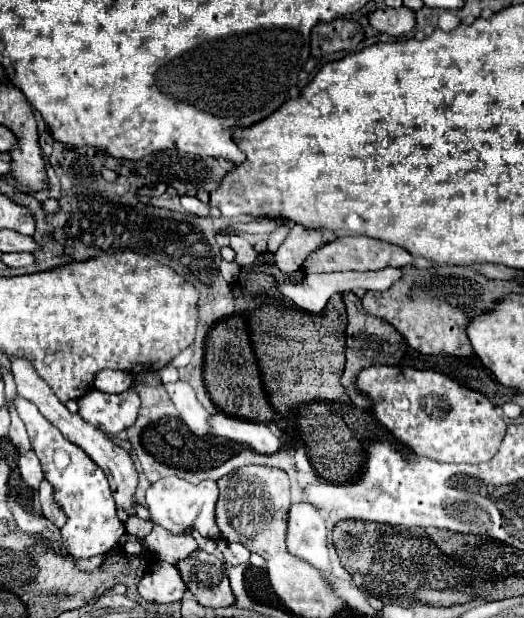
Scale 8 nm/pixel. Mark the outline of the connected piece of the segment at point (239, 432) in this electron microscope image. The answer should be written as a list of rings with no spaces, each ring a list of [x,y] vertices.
[[[217,412],[211,416],[211,426],[213,426],[213,434],[247,444],[257,454],[275,454],[283,446],[283,440],[279,438],[279,434],[271,432],[267,424],[239,420],[223,412]]]

